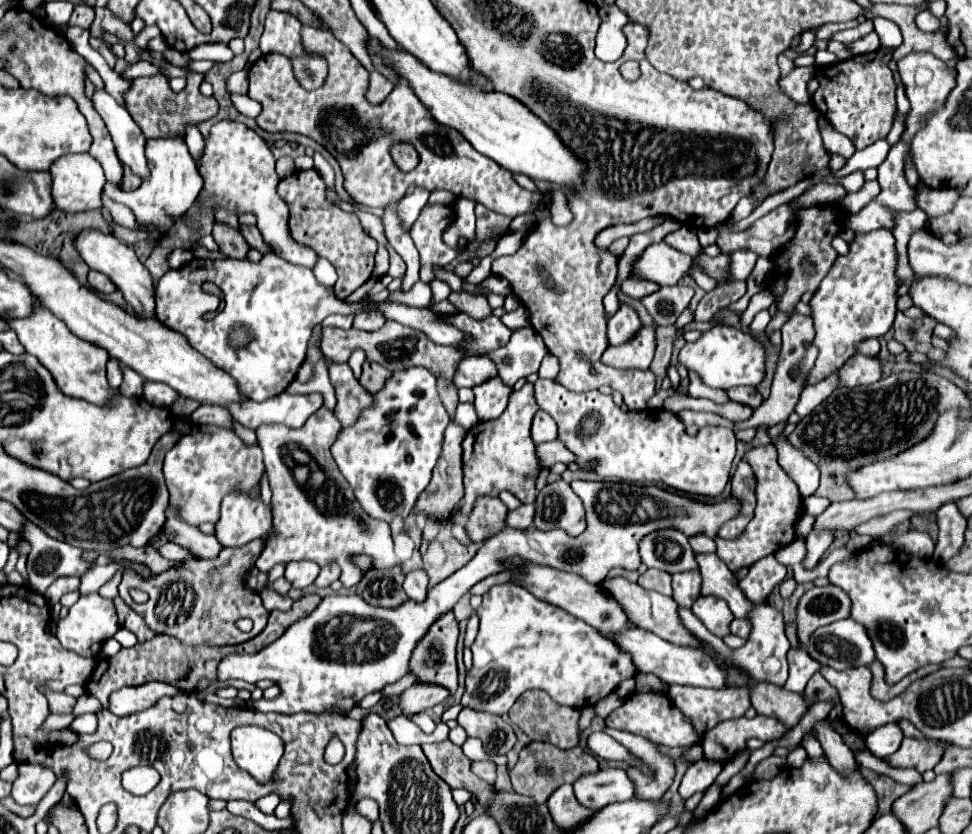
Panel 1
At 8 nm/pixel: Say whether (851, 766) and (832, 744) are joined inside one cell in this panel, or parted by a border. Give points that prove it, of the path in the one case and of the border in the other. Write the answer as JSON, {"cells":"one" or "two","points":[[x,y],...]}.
{"cells":"one","points":[[840,755]]}

